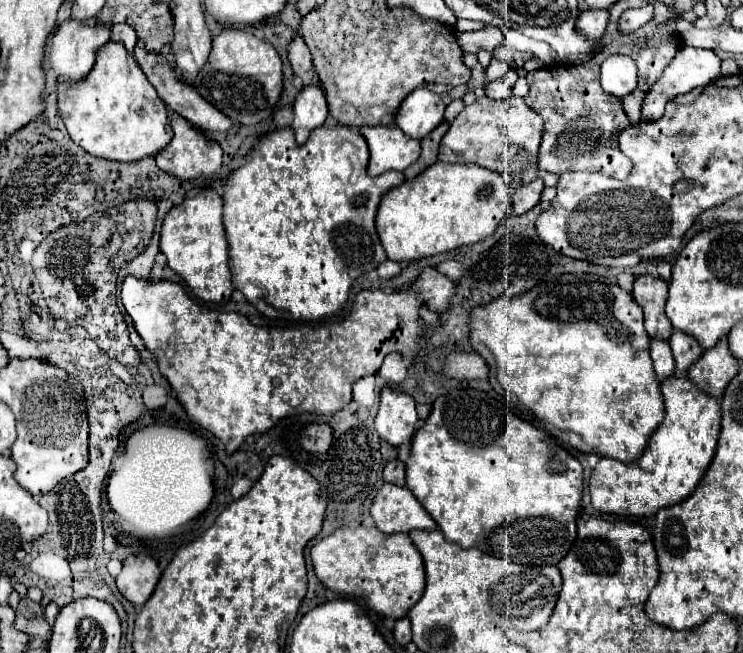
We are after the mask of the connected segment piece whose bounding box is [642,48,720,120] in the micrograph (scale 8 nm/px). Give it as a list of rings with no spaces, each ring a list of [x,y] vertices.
[[[690,48],[690,50],[678,50],[670,66],[664,70],[662,78],[652,86],[652,90],[646,94],[644,106],[642,106],[642,120],[656,120],[664,114],[664,106],[668,100],[672,100],[678,94],[686,94],[698,86],[706,86],[714,78],[720,76],[720,58],[712,50],[704,48]]]

